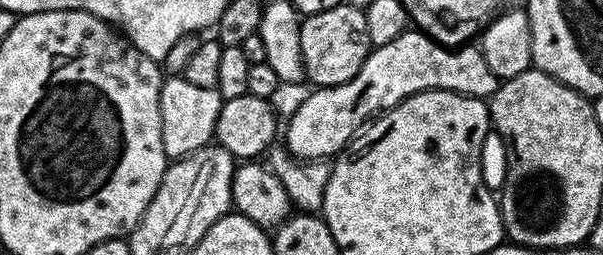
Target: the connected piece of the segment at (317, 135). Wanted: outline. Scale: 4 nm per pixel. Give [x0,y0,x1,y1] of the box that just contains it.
[285,28,500,160]

